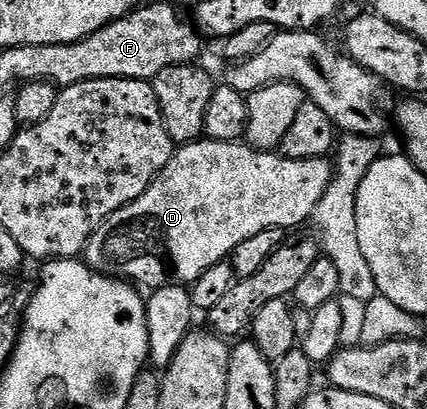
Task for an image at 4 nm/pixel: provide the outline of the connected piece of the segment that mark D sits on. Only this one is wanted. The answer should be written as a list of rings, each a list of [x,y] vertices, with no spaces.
[[[200,140],[180,145],[176,149],[175,155],[169,160],[169,164],[153,180],[153,184],[133,204],[121,208],[117,212],[110,214],[99,227],[92,232],[90,240],[87,242],[85,251],[85,261],[89,269],[97,274],[106,274],[120,280],[130,280],[140,287],[149,286],[156,288],[168,286],[171,283],[190,284],[202,276],[206,270],[211,270],[219,261],[226,259],[237,248],[237,244],[249,240],[249,236],[257,236],[257,232],[265,232],[269,228],[277,228],[286,231],[287,226],[299,226],[303,221],[310,219],[315,213],[317,204],[321,196],[325,196],[325,188],[329,188],[333,166],[327,158],[310,158],[309,160],[293,160],[283,157],[279,152],[268,152],[265,150],[254,150],[252,146],[238,142],[212,142],[210,140]]]

